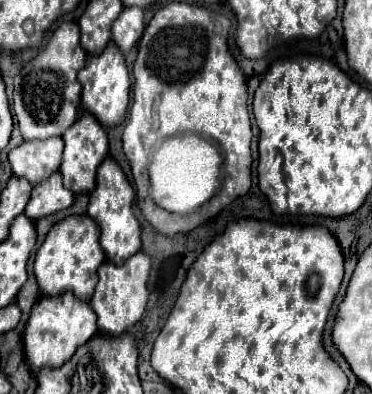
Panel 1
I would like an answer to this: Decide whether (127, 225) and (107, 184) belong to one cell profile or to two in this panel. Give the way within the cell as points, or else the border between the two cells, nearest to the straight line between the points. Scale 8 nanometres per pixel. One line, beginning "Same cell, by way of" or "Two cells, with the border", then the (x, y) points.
Same cell, by way of (102, 215)

